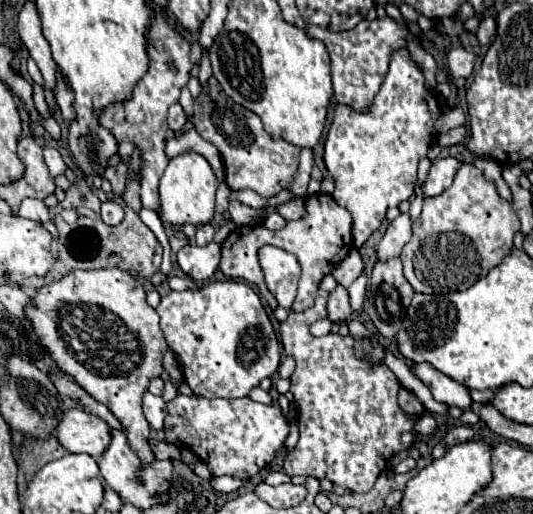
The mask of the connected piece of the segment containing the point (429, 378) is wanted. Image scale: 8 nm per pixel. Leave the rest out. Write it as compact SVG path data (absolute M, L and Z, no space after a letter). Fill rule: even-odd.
M428 362L410 364L410 370L430 388L434 400L446 402L448 406L458 406L462 410L470 408L472 398L468 394L468 388L462 386L460 382L454 382L452 378L448 378L446 374L436 370L432 364L428 364Z

